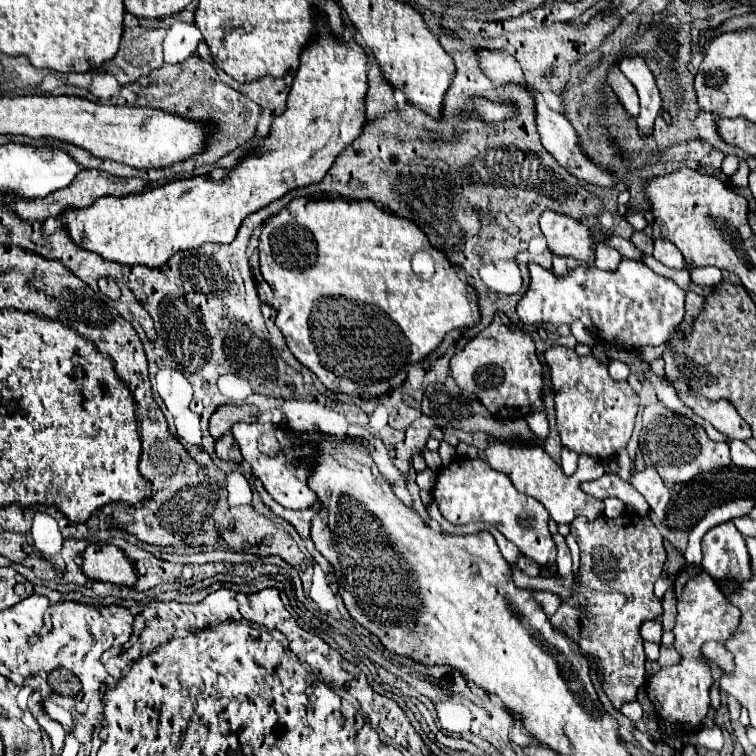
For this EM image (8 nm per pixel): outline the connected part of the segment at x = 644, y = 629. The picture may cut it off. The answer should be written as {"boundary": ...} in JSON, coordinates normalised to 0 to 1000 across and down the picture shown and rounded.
{"boundary":[[[852,821],[849,829],[847,829],[847,840],[849,840],[854,848],[873,851],[873,843],[876,843],[876,824],[873,824],[873,821]]]}

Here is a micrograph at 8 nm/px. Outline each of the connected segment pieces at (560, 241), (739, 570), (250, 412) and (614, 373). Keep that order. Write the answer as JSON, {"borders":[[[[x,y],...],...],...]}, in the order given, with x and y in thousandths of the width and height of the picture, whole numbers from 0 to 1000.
{"borders":[[[[720,279],[714,287],[714,303],[733,337],[786,345],[786,324],[780,321],[778,298],[733,279]]],[[[966,689],[942,697],[931,708],[929,731],[929,753],[947,769],[968,766],[981,771],[995,763],[984,708]]],[[[294,536],[278,554],[278,575],[283,581],[294,578],[307,567],[310,560],[333,560],[341,554],[339,536]]],[[[807,478],[804,491],[807,491],[807,499],[815,501],[815,504],[828,504],[831,496],[833,496],[831,483],[825,483],[825,480],[820,480],[820,478]]]]}

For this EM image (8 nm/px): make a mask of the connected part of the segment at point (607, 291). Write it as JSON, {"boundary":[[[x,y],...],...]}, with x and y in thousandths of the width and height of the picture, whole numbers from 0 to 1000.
{"boundary":[[[823,343],[815,358],[765,351],[749,364],[735,364],[712,348],[698,348],[698,358],[698,385],[683,403],[683,414],[693,430],[757,430],[767,422],[786,446],[820,462],[844,464],[854,456],[881,454],[905,422],[907,388],[849,345]]]}

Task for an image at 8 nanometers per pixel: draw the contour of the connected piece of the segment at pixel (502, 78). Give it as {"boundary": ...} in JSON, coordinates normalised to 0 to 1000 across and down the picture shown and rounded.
{"boundary":[[[635,67],[635,89],[651,104],[653,112],[664,110],[693,110],[690,91],[669,67]]]}

